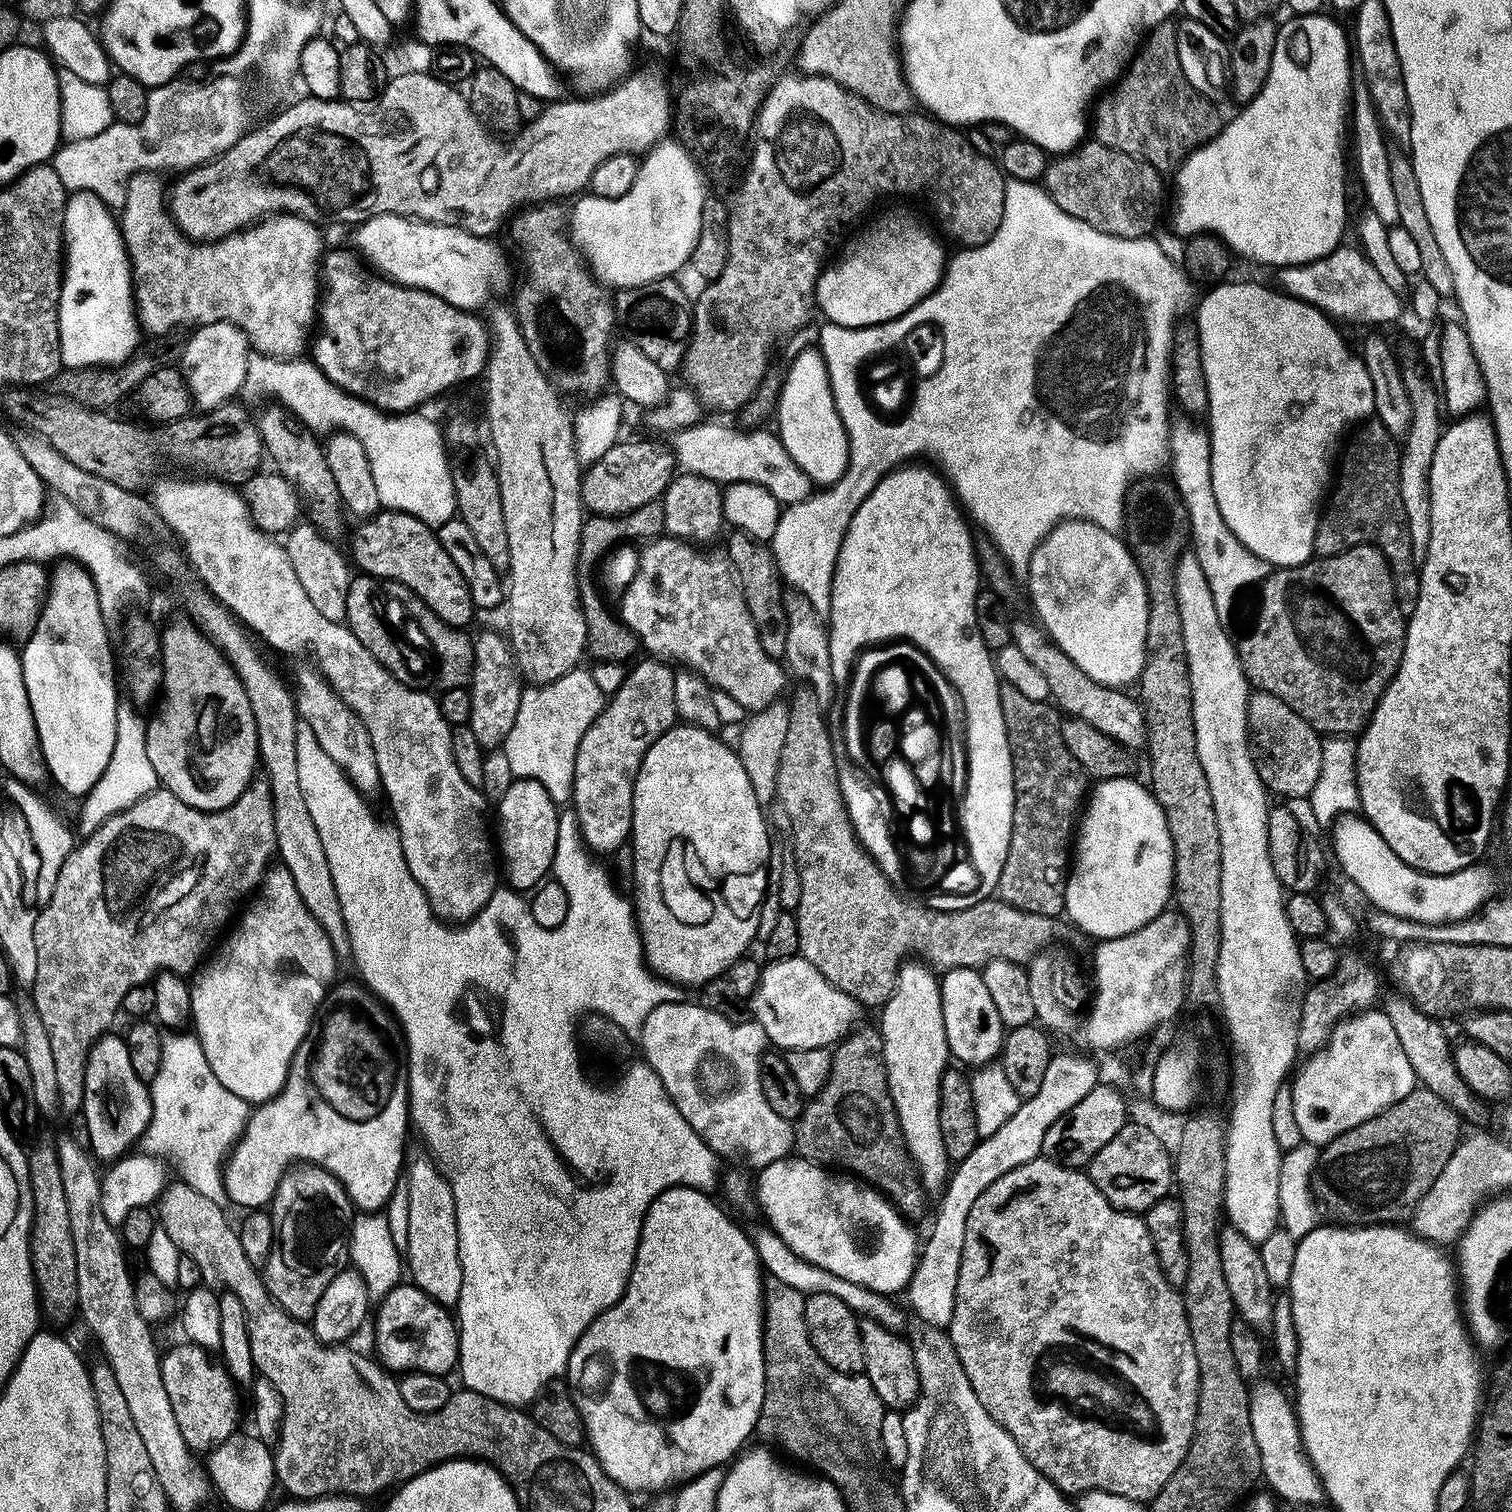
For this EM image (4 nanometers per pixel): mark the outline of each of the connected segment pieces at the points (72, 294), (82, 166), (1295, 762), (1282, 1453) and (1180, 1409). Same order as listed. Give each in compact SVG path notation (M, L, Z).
M72 210L65 213L63 224L64 269L62 288L59 292L58 326L59 350L65 369L86 370L90 367L121 367L136 353L143 336L135 312L132 287L134 277L129 252L122 239L119 225L110 218L109 211L100 215L82 213L78 220Z
M140 119L138 123L128 123L115 120L96 136L63 143L54 152L50 163L68 192L92 192L105 203L105 207L121 210L128 202L131 178L143 173L148 166L148 138L144 136L144 121Z
M1253 691L1248 697L1248 734L1254 749L1256 769L1269 793L1280 798L1311 797L1318 770L1322 770L1322 740L1282 698L1269 692Z
M1261 1378L1251 1385L1248 1405L1250 1426L1254 1426L1254 1442L1258 1442L1258 1454L1262 1454L1260 1475L1263 1483L1268 1483L1277 1497L1282 1496L1283 1501L1291 1504L1314 1506L1325 1503L1324 1484L1310 1462L1308 1451L1304 1449L1300 1422L1296 1419L1296 1410L1289 1393L1287 1396L1278 1385Z
M1041 1154L1035 1156L1030 1162L1022 1166L1014 1166L998 1182L984 1188L982 1194L978 1194L978 1202L970 1206L970 1214L966 1218L966 1238L962 1242L962 1262L958 1266L958 1286L956 1287L956 1297L954 1298L954 1314L950 1318L947 1326L948 1340L952 1343L953 1350L956 1351L958 1362L962 1370L966 1370L966 1378L970 1378L970 1386L974 1394L978 1394L978 1402L986 1406L986 1414L998 1422L998 1426L1005 1428L1018 1442L1022 1454L1037 1468L1044 1477L1061 1492L1065 1494L1079 1494L1086 1491L1109 1491L1110 1494L1120 1494L1125 1498L1136 1499L1143 1502L1151 1502L1170 1482L1174 1470L1182 1466L1186 1458L1186 1450L1192 1444L1192 1435L1196 1429L1196 1411L1198 1410L1198 1390L1200 1389L1200 1375L1198 1374L1198 1354L1194 1354L1194 1338L1190 1338L1190 1322L1186 1318L1186 1306L1184 1305L1183 1295L1166 1278L1162 1266L1158 1262L1158 1254L1154 1250L1154 1242L1150 1238L1150 1230L1146 1230L1143 1219L1137 1213L1123 1212L1121 1208L1116 1208L1094 1186L1094 1182L1089 1178L1087 1171L1079 1168L1068 1168L1065 1164L1059 1164L1056 1160L1050 1160Z

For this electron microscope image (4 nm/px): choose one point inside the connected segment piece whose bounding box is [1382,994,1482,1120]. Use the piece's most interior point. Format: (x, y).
(1423, 1038)

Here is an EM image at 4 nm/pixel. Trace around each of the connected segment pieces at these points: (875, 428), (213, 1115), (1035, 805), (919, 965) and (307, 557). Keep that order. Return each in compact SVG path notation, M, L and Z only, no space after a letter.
M825 323L823 327L818 349L824 356L828 367L829 385L832 387L838 418L843 422L849 438L848 468L840 480L844 484L856 484L856 500L862 503L876 489L883 476L912 458L912 446L918 446L920 440L916 438L914 418L906 406L894 406L890 410L876 410L871 398L852 400L848 388L852 392L862 391L864 376L860 372L848 372L849 329L829 323Z
M172 1034L165 1039L158 1074L150 1082L152 1117L142 1135L143 1151L168 1162L173 1160L180 1167L179 1179L183 1183L223 1205L224 1163L244 1131L250 1108L214 1078L214 1070L210 1070L195 1035L180 1035L184 1034Z
M1006 683L1000 685L1000 701L1008 744L1012 748L1016 801L1010 850L1006 854L1006 866L1002 866L998 896L1023 912L1056 918L1064 912L1064 882L1070 871L1070 849L1090 780L1074 754L1066 750L1059 727L1054 720L1052 724L1041 701L1026 698L1026 694Z
M923 962L908 963L901 963L897 971L896 988L882 1005L884 1013L878 1027L884 1040L888 1089L908 1152L920 1173L921 1184L929 1193L939 1193L950 1177L948 1151L940 1129L940 1082L945 1068L949 1067L950 1053L937 973Z
M311 522L297 523L286 536L286 547L290 566L294 566L294 574L298 574L298 582L302 582L302 590L306 590L306 598L314 602L314 610L322 614L329 624L340 626L346 618L346 590L350 579L349 561L327 540L325 533Z

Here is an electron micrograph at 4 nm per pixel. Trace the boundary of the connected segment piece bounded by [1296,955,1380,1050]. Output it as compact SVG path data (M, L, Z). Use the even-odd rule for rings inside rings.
M1341 955L1336 962L1336 969L1326 978L1307 985L1303 999L1300 1001L1300 1029L1298 1030L1297 1049L1315 1050L1328 1040L1332 1027L1339 1020L1357 1012L1371 1009L1380 992L1376 972L1364 960L1356 956Z

